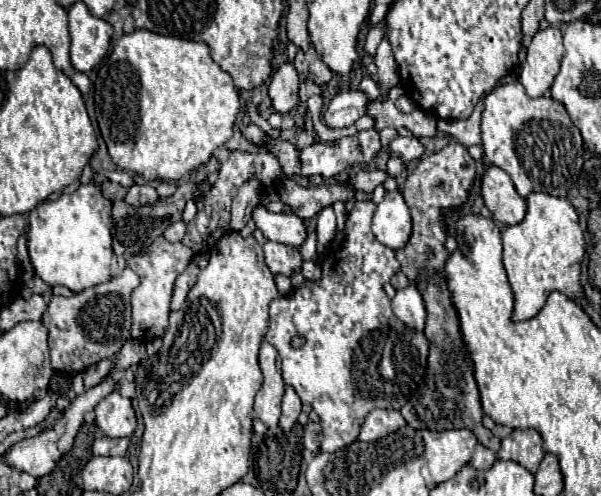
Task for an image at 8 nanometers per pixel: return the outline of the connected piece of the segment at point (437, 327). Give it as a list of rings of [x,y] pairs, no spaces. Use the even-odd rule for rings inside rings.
[[[451,141],[445,149],[437,151],[435,155],[421,157],[415,169],[409,173],[403,187],[403,199],[409,205],[413,217],[413,233],[407,245],[397,249],[395,255],[397,261],[401,263],[401,271],[407,275],[409,283],[419,289],[427,307],[425,335],[429,339],[429,365],[427,365],[427,377],[423,379],[419,393],[415,393],[413,399],[407,401],[405,407],[401,407],[401,415],[413,429],[423,427],[423,423],[427,425],[427,429],[439,429],[439,431],[453,427],[471,429],[477,435],[479,443],[497,453],[501,449],[501,439],[481,425],[481,401],[473,377],[473,365],[467,347],[463,343],[459,331],[459,319],[451,305],[451,297],[443,275],[443,265],[449,253],[443,247],[445,229],[441,221],[441,211],[459,207],[467,199],[473,179],[475,179],[475,161],[471,159],[467,147]]]

